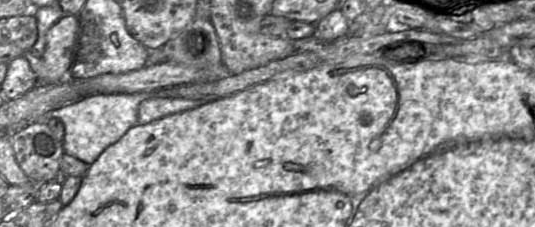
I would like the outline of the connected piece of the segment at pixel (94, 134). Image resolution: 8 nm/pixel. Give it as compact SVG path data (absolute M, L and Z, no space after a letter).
M146 93L92 94L61 108L46 112L34 121L20 121L18 130L33 123L47 124L51 118L60 119L65 126L64 153L92 165L103 151L116 143L131 127L138 123L140 103L147 99Z

